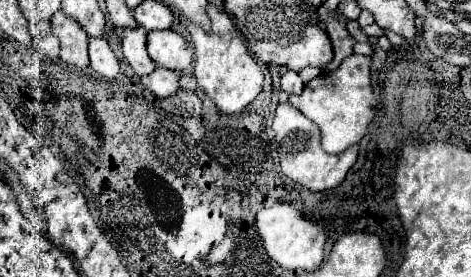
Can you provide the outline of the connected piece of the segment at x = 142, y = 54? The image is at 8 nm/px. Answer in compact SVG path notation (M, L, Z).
M137 27L137 29L123 29L121 31L121 43L123 43L123 55L135 69L139 77L149 75L155 69L155 63L151 57L147 57L147 31Z

